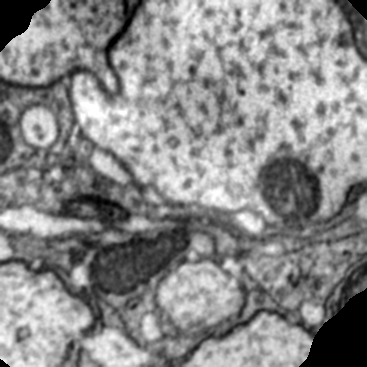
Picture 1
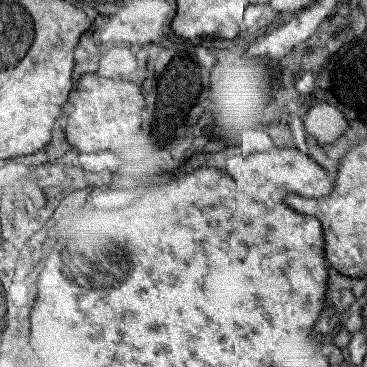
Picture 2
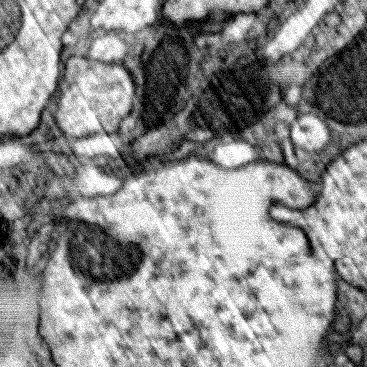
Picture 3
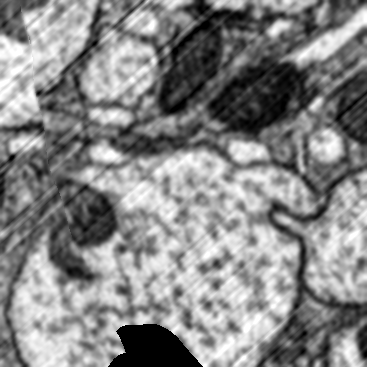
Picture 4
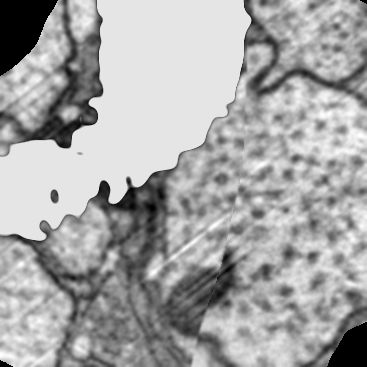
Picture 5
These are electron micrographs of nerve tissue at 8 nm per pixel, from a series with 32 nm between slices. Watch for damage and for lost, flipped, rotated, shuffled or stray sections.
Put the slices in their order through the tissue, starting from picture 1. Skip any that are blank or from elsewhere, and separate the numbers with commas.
1, 5, 2, 4, 3

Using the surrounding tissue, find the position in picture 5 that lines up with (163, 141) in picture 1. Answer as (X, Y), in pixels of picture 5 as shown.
(219, 168)

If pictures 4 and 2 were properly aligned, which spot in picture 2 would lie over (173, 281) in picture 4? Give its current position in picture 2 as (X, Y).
(199, 309)

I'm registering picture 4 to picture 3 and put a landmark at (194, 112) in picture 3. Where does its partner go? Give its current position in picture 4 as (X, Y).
(215, 102)

